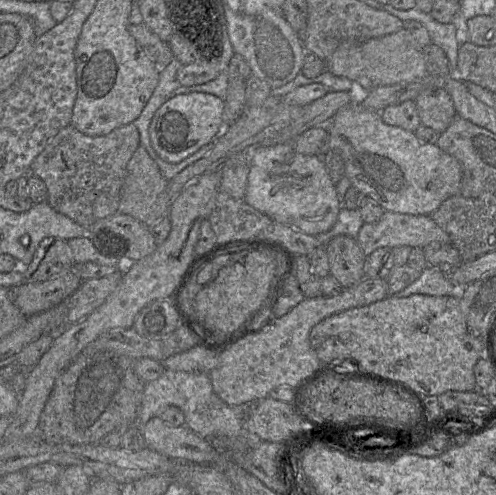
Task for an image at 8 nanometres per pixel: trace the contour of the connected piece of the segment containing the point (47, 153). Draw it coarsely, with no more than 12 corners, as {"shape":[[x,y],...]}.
{"shape":[[69,125],[36,157],[55,211],[83,227],[118,212],[139,146]]}

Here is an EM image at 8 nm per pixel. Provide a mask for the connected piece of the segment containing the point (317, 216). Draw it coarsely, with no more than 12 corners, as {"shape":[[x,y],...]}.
{"shape":[[249,151],[243,200],[312,236],[341,209],[322,156]]}

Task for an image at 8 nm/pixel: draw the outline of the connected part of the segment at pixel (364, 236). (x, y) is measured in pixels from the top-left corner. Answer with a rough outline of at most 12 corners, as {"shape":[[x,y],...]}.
{"shape":[[385,211],[356,241],[378,248],[451,243],[428,215]]}

